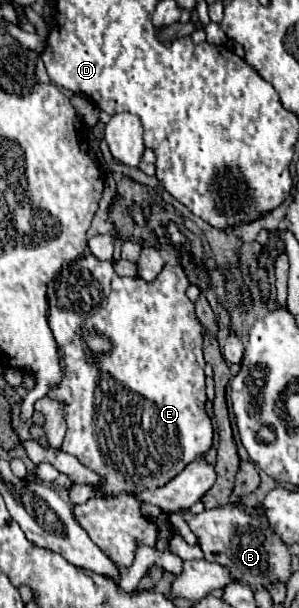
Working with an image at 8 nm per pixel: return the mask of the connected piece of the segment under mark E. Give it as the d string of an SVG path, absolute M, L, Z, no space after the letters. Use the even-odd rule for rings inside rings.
M88 256L78 260L78 272L74 266L74 272L66 280L66 302L60 308L50 306L48 312L48 322L64 364L64 380L48 396L66 404L68 432L62 450L104 476L106 484L100 490L116 494L116 498L90 498L86 504L74 508L74 516L110 560L128 568L134 560L136 546L154 546L158 534L158 528L140 514L140 500L132 492L166 484L212 446L214 428L204 410L206 362L202 358L202 326L196 320L194 304L186 296L190 280L182 266L164 266L156 280L148 284L142 278L120 278L110 262ZM92 332L102 340L98 350L92 348Z

